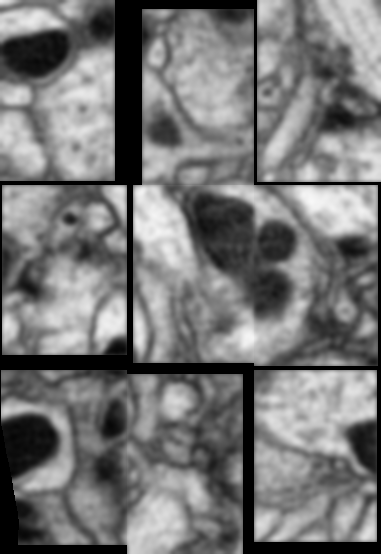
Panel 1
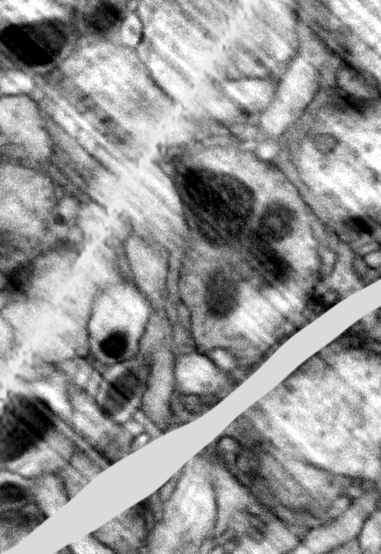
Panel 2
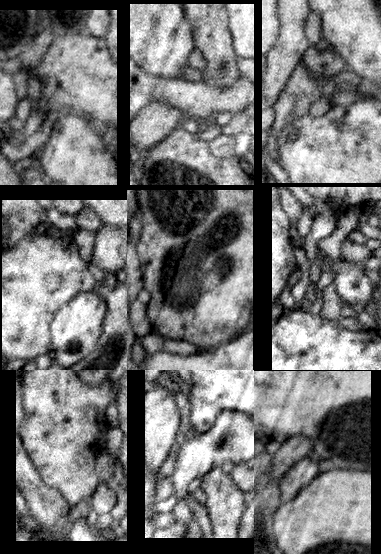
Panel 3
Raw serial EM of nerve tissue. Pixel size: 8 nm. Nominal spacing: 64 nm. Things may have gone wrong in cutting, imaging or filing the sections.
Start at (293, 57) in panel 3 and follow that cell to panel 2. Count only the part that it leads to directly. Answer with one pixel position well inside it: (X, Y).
(299, 83)

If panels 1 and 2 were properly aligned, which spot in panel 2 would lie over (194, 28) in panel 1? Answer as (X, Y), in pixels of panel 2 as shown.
(167, 1)

